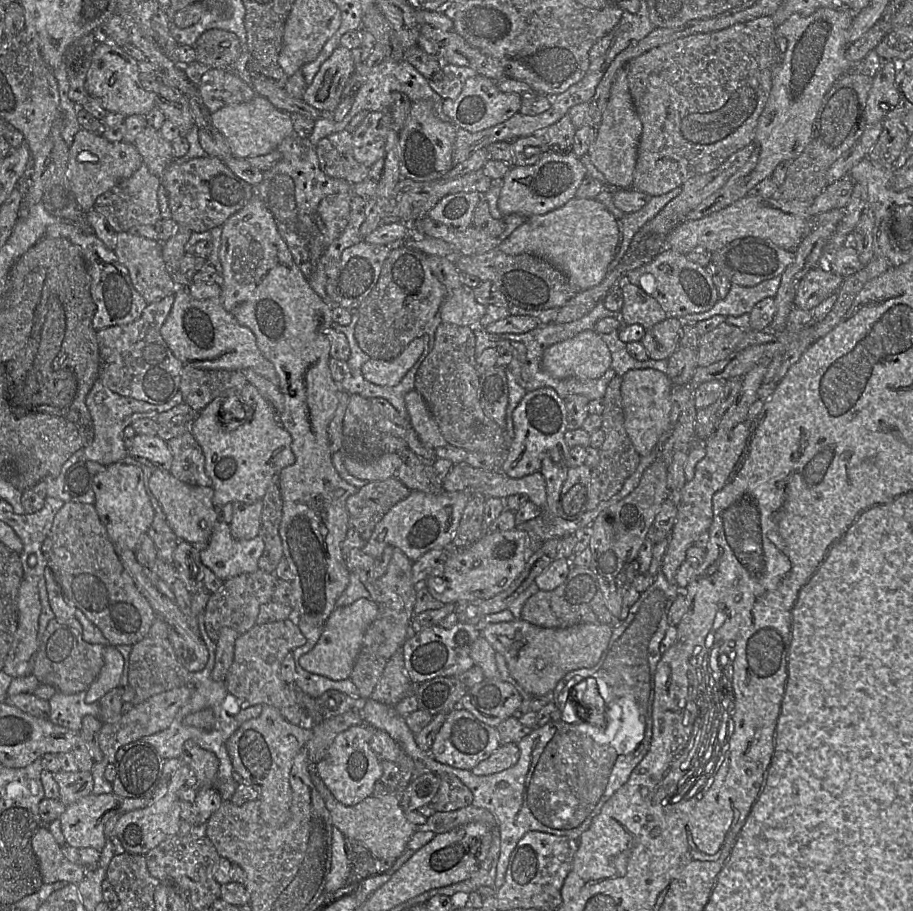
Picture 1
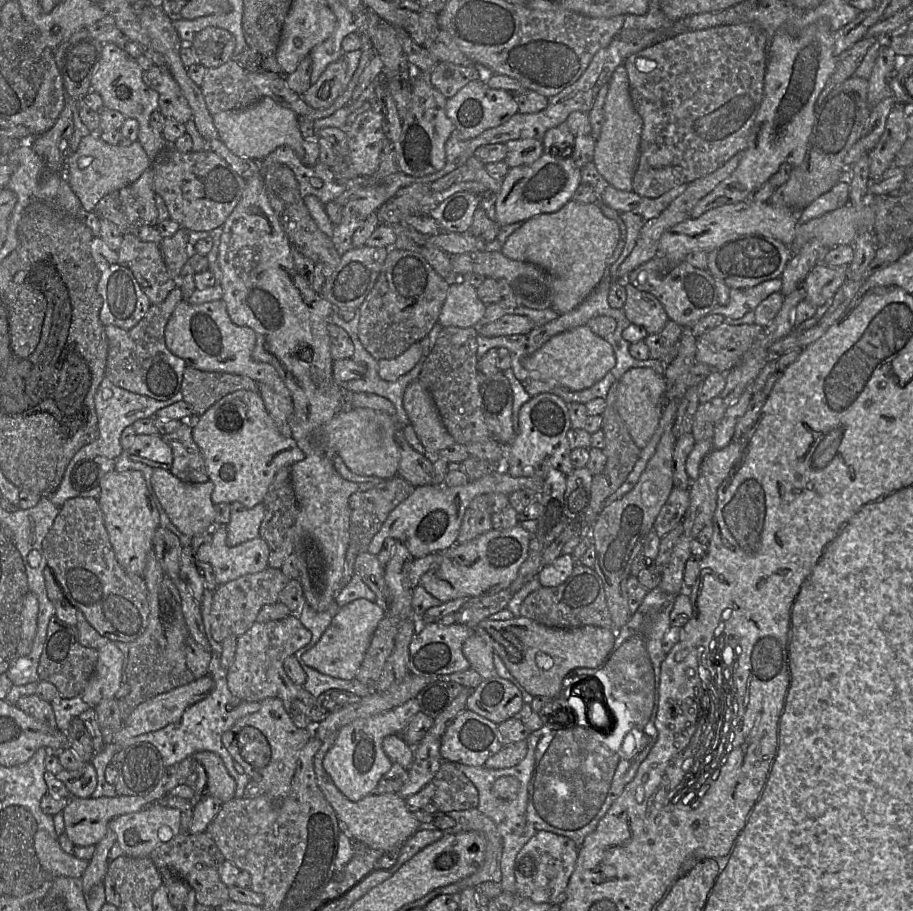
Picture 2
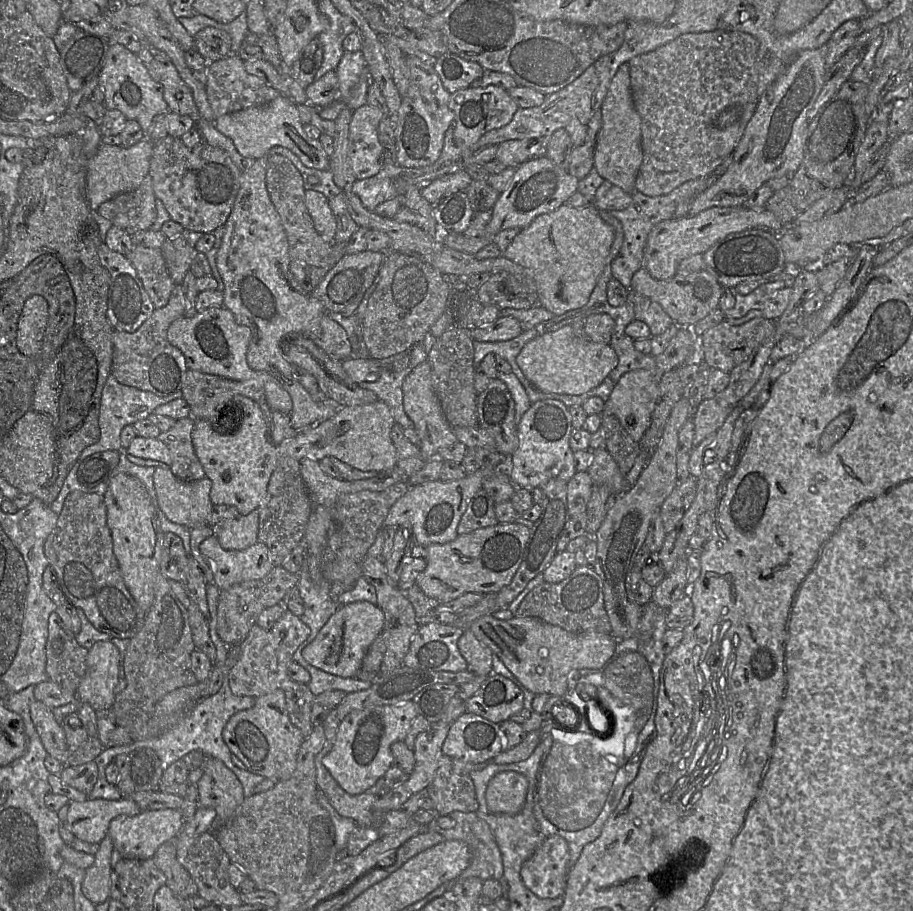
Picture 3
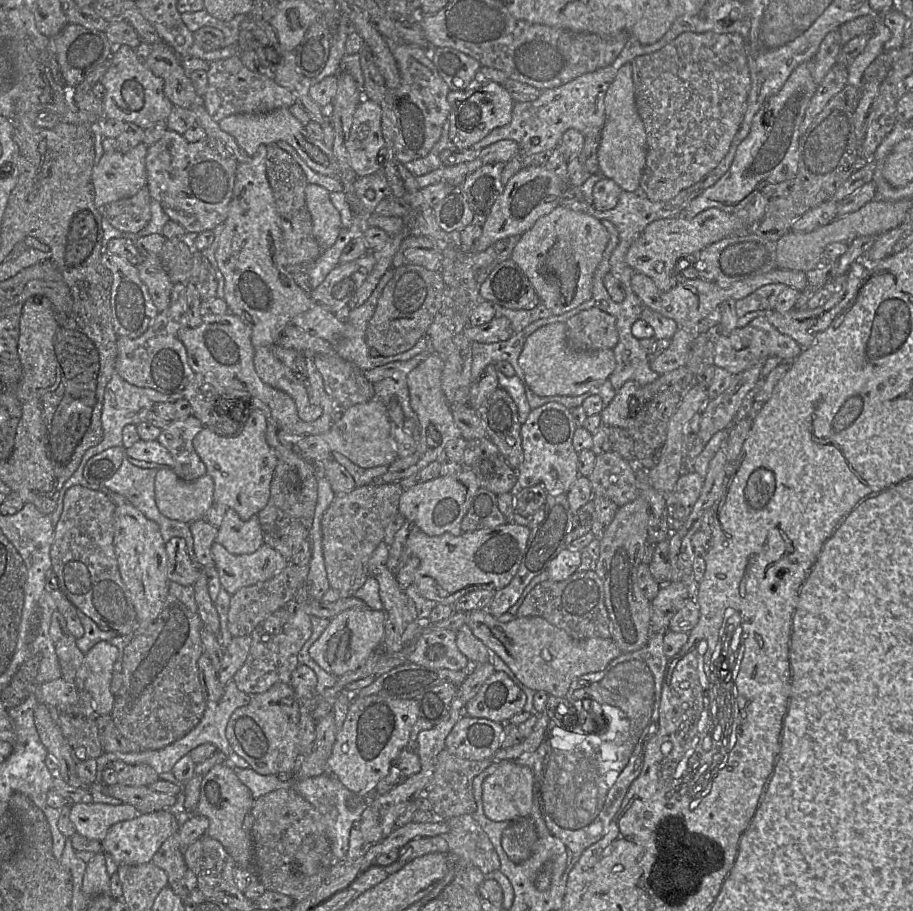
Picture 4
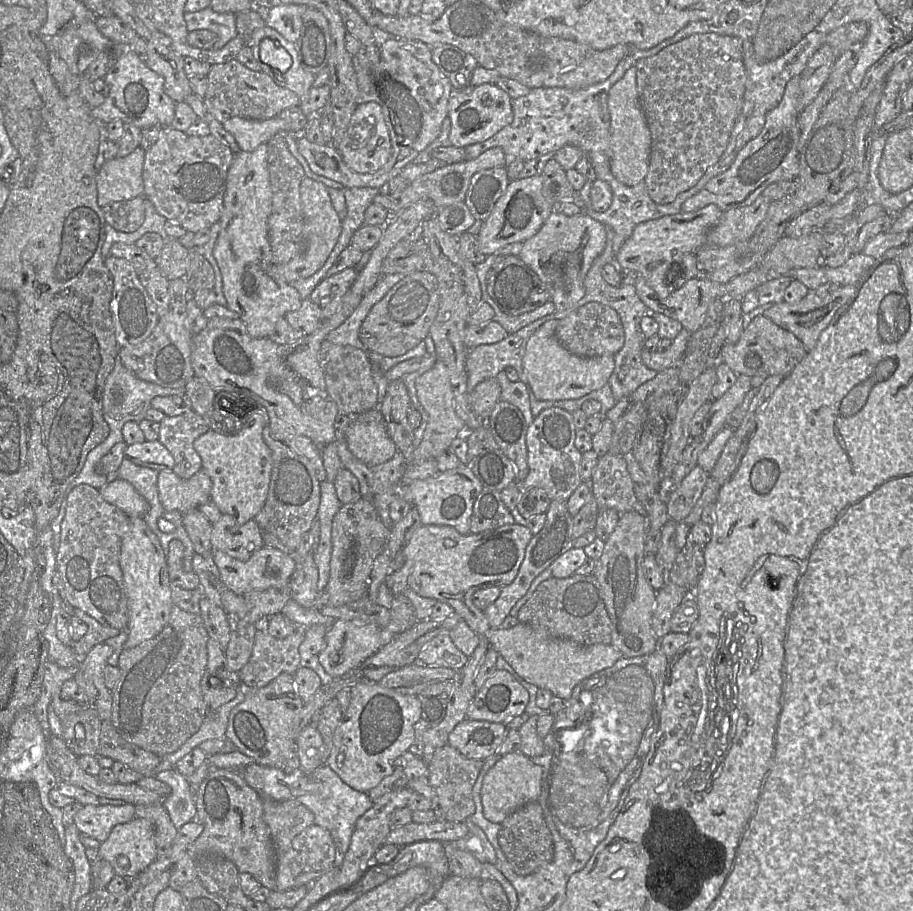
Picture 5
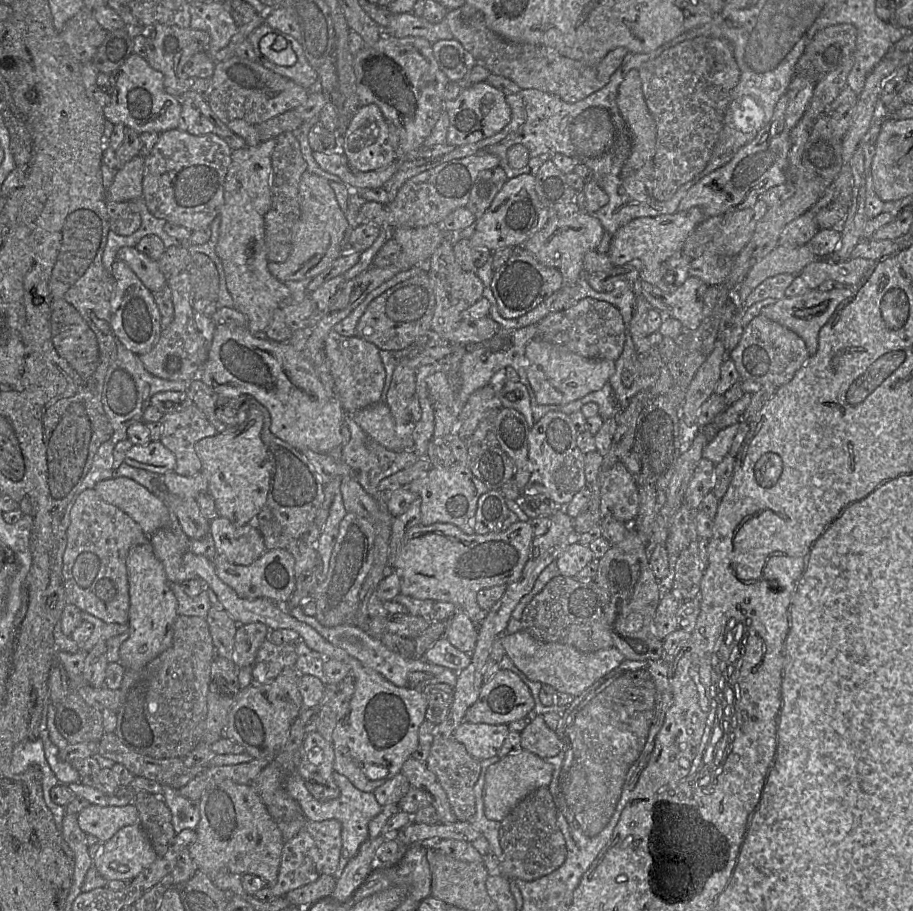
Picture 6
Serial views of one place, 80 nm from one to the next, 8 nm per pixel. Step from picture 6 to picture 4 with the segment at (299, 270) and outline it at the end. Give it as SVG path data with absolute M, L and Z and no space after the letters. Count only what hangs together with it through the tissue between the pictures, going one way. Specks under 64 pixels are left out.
M307 183L305 202L312 218L313 235L319 247L327 250L341 231L340 214L330 200L330 192L322 186Z

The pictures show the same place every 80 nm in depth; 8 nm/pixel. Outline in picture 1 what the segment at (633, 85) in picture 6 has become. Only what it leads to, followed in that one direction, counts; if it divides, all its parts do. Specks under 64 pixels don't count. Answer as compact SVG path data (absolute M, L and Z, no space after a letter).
M621 68L611 87L601 123L596 128L596 139L587 152L593 165L604 175L612 187L631 189L642 131L643 125L630 94L627 74L625 69Z

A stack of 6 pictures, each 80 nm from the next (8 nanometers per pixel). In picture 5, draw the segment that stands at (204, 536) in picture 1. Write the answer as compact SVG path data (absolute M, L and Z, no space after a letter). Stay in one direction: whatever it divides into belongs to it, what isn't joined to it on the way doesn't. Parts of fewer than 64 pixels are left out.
M162 470L158 472L157 488L164 510L184 515L210 500L212 481L203 470L189 479L180 478L173 470Z

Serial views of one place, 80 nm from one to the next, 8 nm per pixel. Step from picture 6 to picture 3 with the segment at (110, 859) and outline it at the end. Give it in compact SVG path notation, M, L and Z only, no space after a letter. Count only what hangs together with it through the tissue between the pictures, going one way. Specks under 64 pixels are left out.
M162 809L141 811L134 816L118 816L109 825L110 836L114 849L124 859L147 860L154 857L158 848L167 841L174 840L184 826L181 811L176 809Z

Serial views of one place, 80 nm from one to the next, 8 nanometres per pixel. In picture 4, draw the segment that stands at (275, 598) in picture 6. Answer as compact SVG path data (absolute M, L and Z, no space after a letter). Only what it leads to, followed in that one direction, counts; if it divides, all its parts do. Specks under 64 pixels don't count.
M214 542L211 546L211 555L221 587L230 595L242 587L274 577L289 564L278 551L266 544L251 554L234 555L221 544Z

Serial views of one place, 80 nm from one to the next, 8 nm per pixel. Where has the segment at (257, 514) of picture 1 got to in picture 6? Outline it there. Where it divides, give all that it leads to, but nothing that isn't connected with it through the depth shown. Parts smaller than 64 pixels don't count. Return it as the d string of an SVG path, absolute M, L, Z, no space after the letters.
M218 516L210 521L210 535L216 553L237 565L250 565L266 548L263 537L254 523L235 527L227 518Z

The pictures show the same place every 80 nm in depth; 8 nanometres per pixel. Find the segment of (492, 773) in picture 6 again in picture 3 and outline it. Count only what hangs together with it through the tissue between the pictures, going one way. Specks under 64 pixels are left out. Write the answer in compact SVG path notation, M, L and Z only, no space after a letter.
M505 771L494 775L485 793L488 809L494 814L519 813L526 802L528 781L518 772Z

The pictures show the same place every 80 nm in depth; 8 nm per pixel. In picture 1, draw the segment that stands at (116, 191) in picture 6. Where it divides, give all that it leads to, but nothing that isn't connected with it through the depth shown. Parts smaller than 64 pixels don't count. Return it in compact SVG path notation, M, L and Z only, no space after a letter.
M80 129L69 147L68 178L82 211L92 210L99 196L132 176L142 164L142 157L134 143L110 142L100 133Z

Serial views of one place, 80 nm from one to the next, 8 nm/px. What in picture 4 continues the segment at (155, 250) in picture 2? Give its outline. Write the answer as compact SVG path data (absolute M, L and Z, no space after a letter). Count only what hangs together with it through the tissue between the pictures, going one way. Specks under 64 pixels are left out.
M142 254L142 260L137 265L139 277L146 285L151 299L158 312L167 308L173 283L170 280L160 255Z

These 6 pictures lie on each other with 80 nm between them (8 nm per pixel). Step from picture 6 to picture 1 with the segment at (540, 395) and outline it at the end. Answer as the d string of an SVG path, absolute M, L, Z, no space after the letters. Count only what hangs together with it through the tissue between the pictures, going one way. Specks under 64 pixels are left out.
M585 330L548 347L541 368L558 379L598 379L611 366L611 353L601 335Z

